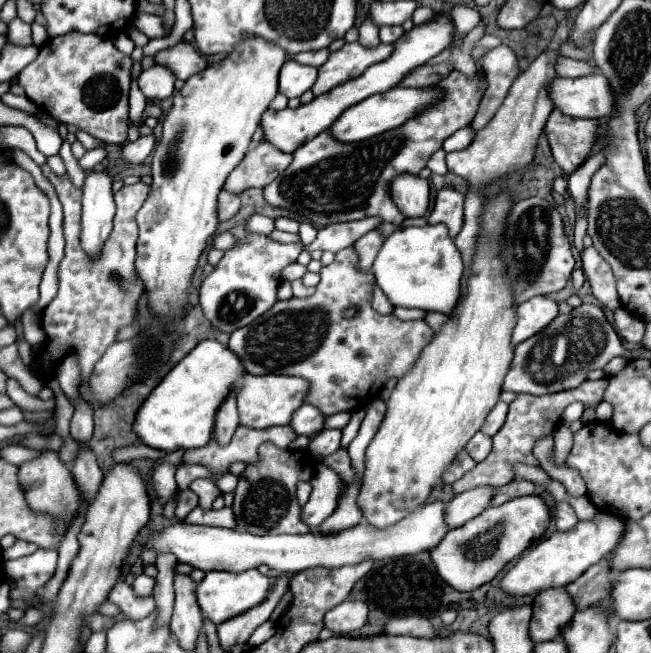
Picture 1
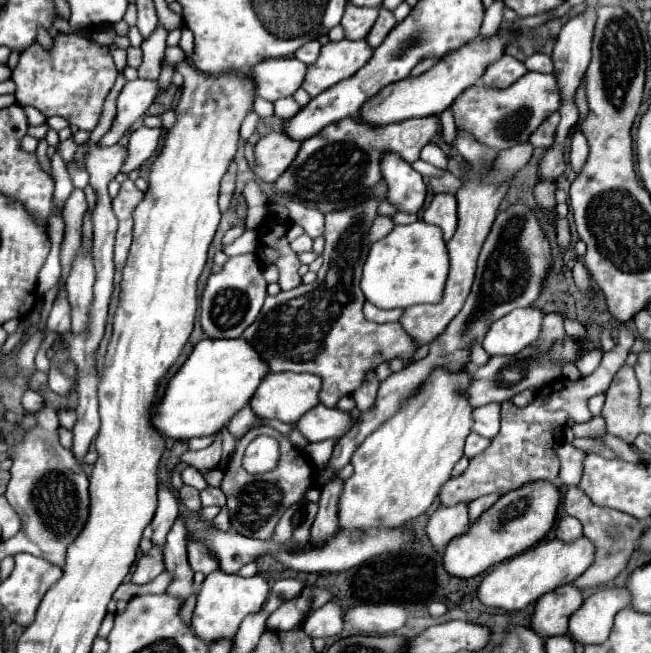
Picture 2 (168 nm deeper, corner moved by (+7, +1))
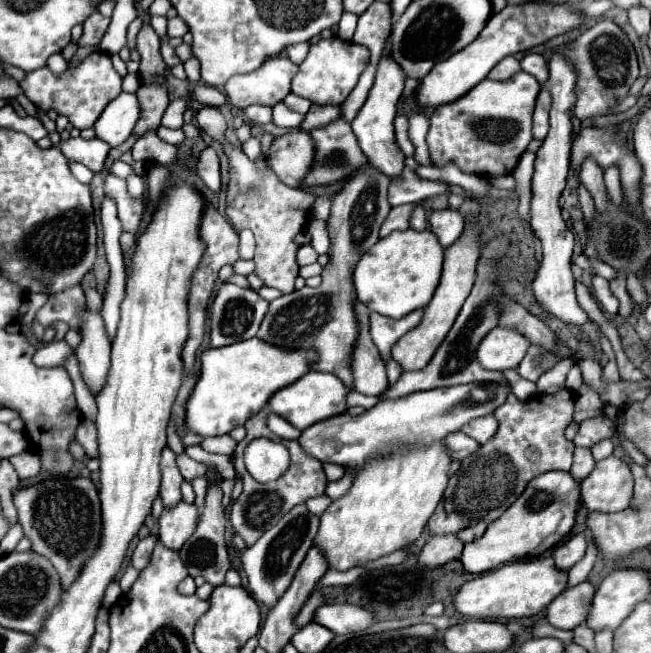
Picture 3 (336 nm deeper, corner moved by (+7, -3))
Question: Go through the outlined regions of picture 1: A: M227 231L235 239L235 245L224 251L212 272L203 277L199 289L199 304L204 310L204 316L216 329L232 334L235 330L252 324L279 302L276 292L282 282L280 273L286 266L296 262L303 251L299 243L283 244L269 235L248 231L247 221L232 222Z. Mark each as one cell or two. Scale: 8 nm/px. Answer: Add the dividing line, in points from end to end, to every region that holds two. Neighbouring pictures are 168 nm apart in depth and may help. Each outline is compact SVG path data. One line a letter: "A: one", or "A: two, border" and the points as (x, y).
A: one

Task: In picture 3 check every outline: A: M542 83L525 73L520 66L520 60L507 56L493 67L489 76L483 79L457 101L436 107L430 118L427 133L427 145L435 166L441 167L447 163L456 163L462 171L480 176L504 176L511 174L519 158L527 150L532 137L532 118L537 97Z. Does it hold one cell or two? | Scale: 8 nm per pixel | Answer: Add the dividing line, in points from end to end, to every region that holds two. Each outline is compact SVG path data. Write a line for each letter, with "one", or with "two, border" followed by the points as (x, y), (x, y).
A: two, border (522, 70), (504, 80), (488, 78)

